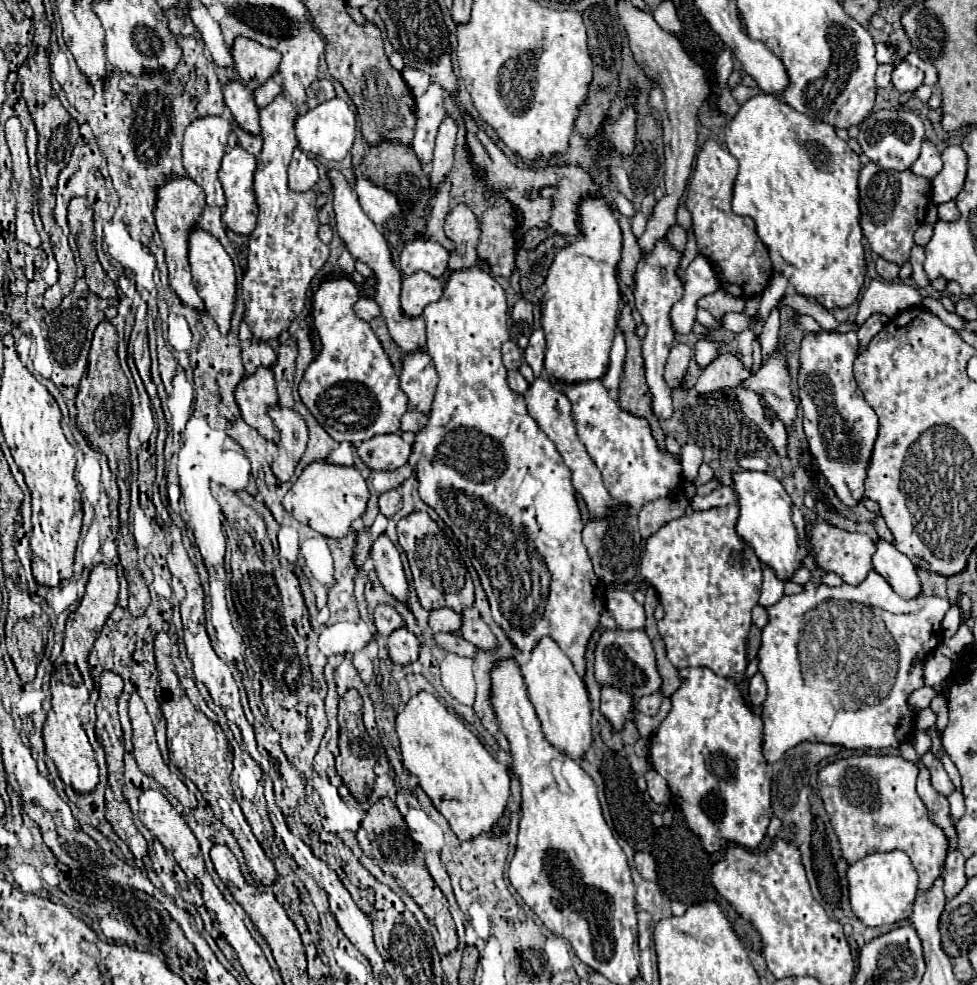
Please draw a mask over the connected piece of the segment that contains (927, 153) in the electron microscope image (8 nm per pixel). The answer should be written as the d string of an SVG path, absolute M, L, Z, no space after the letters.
M924 141L922 143L922 151L920 151L920 155L914 161L910 171L914 175L926 177L926 179L934 179L940 173L940 167L942 167L942 159L940 159L938 149L930 141Z

